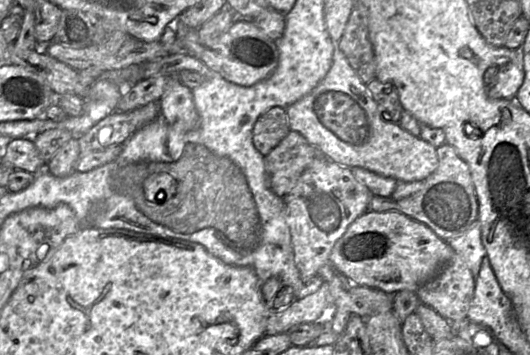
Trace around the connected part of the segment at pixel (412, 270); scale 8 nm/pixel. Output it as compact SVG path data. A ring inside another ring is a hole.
M367 211L354 220L334 244L329 264L353 283L396 293L417 290L432 279L454 254L448 242L432 229L399 211Z

